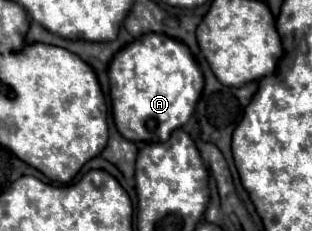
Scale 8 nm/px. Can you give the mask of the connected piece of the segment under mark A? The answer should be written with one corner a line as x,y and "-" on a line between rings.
154,32
124,46
112,58
108,78
116,128
132,142
166,142
172,130
190,120
204,86
190,48
172,36

